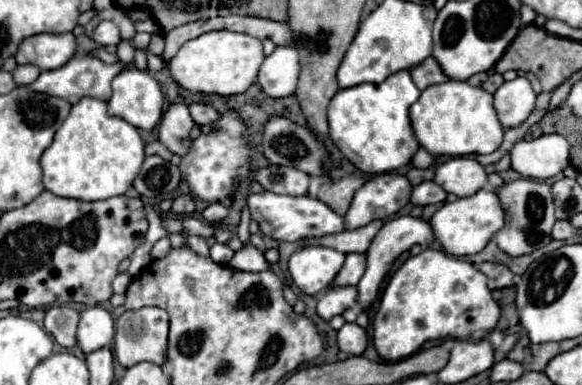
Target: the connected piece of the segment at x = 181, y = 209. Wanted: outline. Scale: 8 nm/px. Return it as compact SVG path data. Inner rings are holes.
M180 195L180 197L176 197L170 211L176 213L176 215L190 215L190 213L194 211L194 199L192 199L190 195Z

